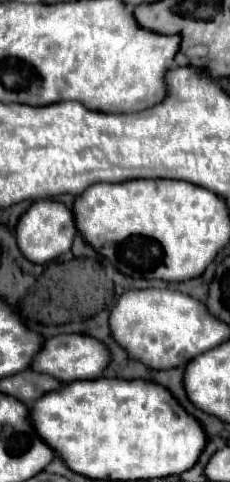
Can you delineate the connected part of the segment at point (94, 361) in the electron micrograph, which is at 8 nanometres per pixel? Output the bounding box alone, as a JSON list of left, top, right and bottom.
[31,333,111,383]

